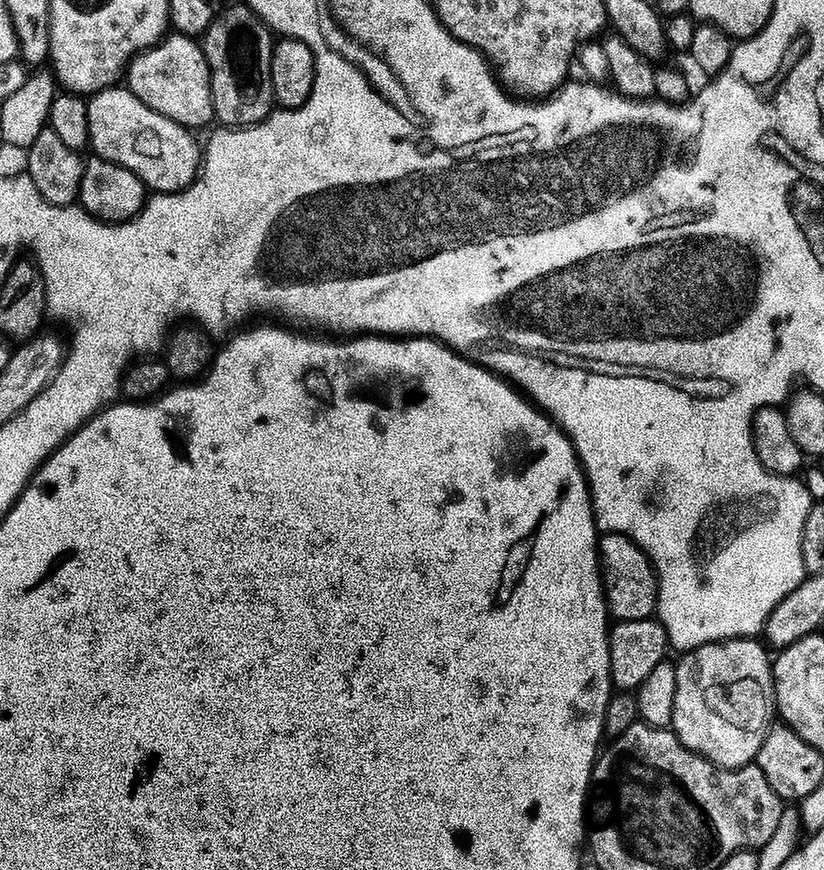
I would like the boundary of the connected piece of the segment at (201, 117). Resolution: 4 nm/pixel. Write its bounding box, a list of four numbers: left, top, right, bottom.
[126,34,216,130]

